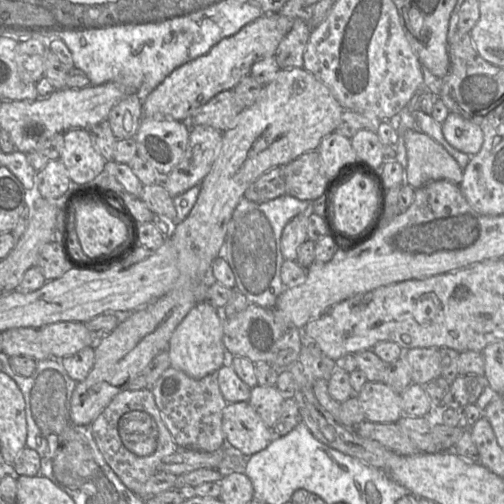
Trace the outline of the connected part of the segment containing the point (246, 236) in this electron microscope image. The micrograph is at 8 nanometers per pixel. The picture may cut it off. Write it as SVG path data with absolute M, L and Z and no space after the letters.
M288 194L256 203L242 197L227 226L222 256L235 277L234 290L240 291L251 304L274 308L285 289L280 276L284 257L281 235L285 225L298 214L307 214L312 201L299 200Z

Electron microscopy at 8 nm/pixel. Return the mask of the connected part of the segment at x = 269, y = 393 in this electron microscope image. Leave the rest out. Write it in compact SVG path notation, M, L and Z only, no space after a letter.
M257 385L251 389L248 402L260 415L266 426L272 429L281 414L284 400L276 385Z

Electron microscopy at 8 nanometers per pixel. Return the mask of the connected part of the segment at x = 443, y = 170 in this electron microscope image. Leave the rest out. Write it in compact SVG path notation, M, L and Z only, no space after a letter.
M406 130L404 142L407 167L404 181L414 189L435 180L448 180L459 185L463 169L442 145L419 130Z

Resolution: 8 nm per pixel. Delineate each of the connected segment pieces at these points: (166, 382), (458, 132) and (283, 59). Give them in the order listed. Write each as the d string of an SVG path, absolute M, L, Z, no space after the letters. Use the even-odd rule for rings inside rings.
M169 367L161 374L151 391L162 420L179 449L213 452L226 444L222 413L227 402L220 391L217 372L201 379L193 379L184 372Z
M450 112L441 125L443 136L452 147L470 156L480 151L484 134L479 124Z
M295 18L291 30L280 42L274 55L281 70L303 67L304 52L310 35L309 25L301 19Z

